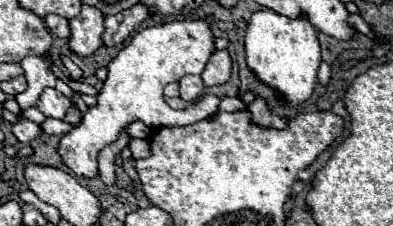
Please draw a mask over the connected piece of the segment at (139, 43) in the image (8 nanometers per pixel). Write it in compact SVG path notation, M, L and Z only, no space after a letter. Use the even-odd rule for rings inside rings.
M207 19L195 21L171 21L139 31L131 43L119 51L109 63L109 73L103 89L97 95L97 103L85 111L81 123L61 137L57 153L63 163L77 175L91 179L99 175L97 155L105 145L117 141L119 133L133 121L143 121L149 129L187 125L185 113L171 109L159 93L159 73L175 71L203 71L213 53L213 33Z

